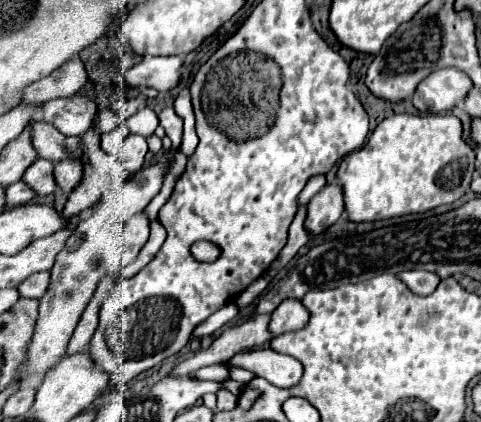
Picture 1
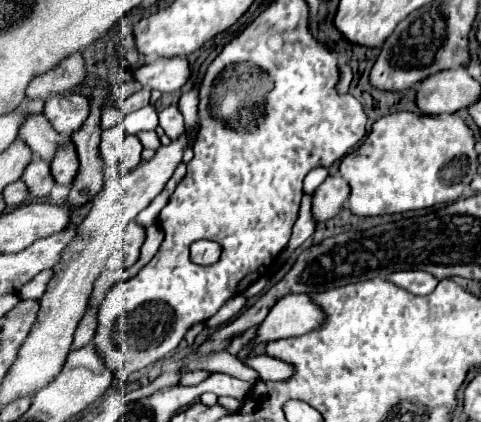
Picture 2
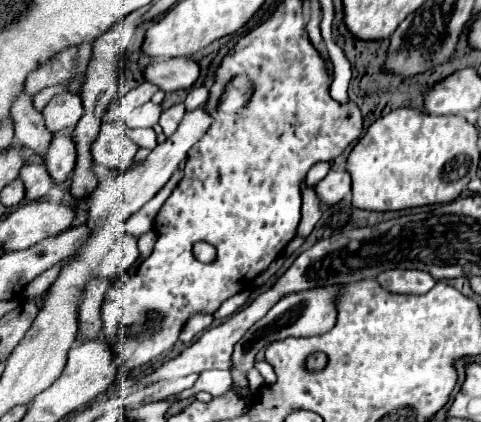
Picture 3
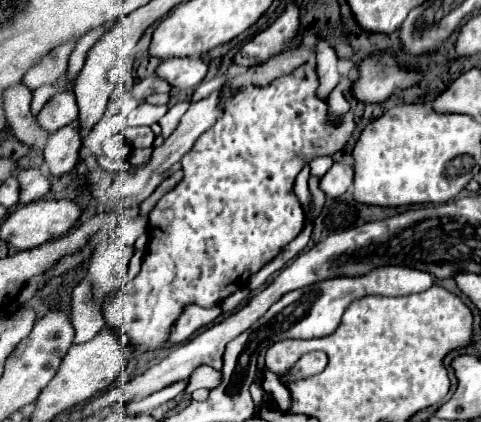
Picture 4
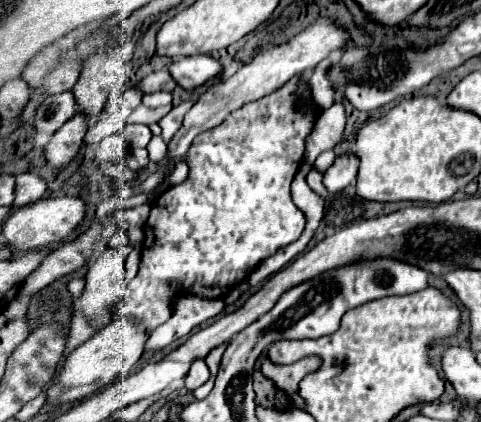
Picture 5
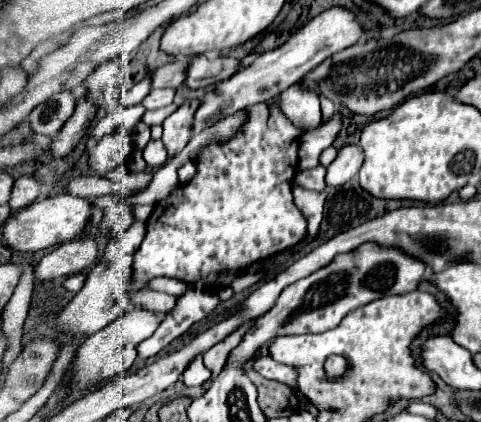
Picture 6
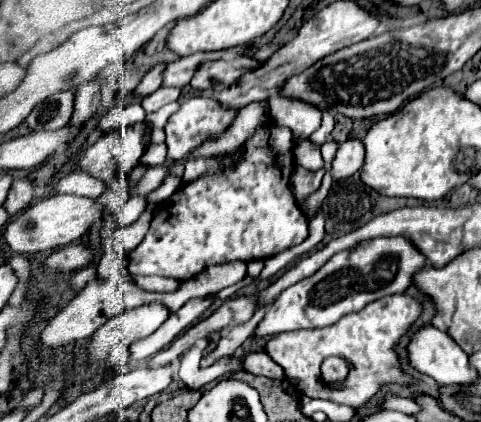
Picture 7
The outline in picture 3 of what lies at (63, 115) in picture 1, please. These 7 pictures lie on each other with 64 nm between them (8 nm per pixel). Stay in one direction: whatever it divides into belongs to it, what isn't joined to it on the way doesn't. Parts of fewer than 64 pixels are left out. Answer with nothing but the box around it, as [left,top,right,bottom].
[42,92,82,134]

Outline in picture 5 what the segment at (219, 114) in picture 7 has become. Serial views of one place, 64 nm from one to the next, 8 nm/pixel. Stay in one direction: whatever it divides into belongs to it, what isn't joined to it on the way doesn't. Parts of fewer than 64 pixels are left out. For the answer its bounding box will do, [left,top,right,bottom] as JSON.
[158,100,190,144]

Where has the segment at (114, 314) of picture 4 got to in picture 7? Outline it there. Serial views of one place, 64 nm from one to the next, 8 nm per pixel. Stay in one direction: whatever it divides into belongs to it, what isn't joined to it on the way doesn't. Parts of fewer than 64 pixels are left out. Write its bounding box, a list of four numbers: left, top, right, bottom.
[128,122,308,280]

